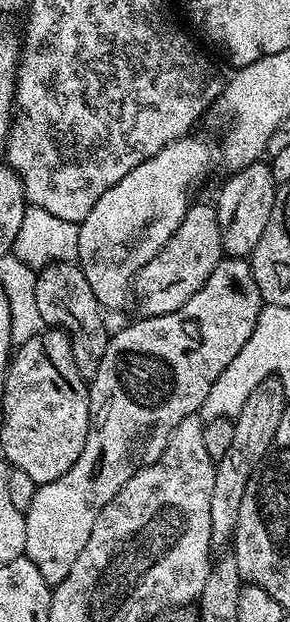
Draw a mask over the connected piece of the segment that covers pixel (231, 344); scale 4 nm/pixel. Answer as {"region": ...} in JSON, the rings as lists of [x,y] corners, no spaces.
{"region":[[[225,257],[215,271],[211,271],[207,283],[203,283],[183,307],[167,315],[142,316],[141,321],[133,321],[126,329],[110,336],[107,351],[103,351],[103,363],[99,363],[99,371],[95,371],[88,382],[89,430],[83,451],[79,451],[79,459],[75,459],[67,475],[59,475],[59,479],[37,486],[31,507],[23,510],[27,527],[25,556],[35,563],[39,575],[43,575],[51,587],[67,579],[95,527],[95,519],[99,519],[99,511],[115,499],[123,483],[163,455],[171,431],[175,431],[183,419],[200,414],[203,399],[207,399],[207,391],[211,391],[215,379],[219,379],[227,363],[243,351],[243,343],[251,339],[262,307],[252,264],[243,257]]]}

